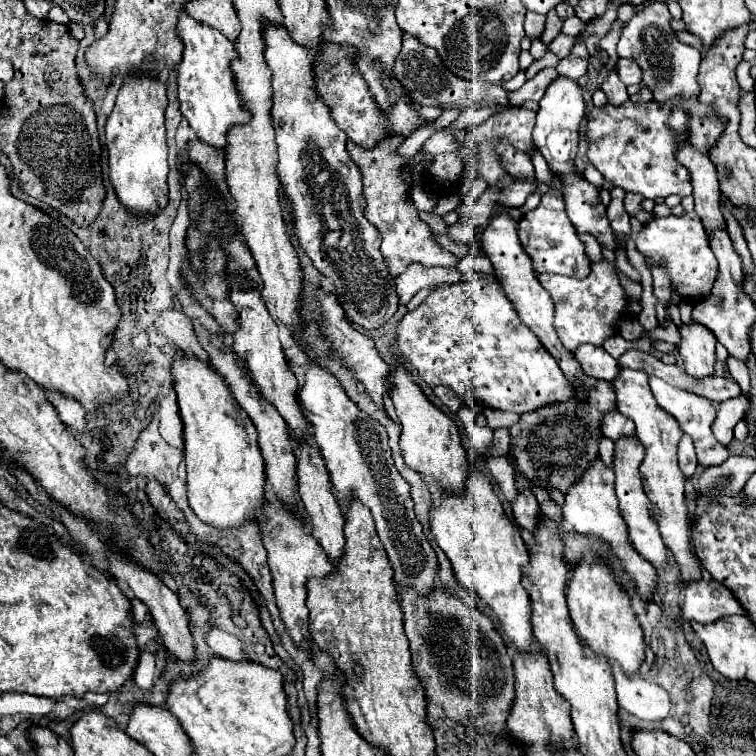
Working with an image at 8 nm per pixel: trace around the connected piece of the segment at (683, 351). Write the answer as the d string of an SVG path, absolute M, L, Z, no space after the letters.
M689 322L679 326L681 342L677 344L679 354L685 362L685 372L693 378L713 376L715 370L715 336L703 324Z

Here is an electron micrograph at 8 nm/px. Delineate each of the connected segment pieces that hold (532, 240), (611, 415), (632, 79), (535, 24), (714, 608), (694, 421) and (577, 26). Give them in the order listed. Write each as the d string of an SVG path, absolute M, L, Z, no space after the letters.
M549 190L543 194L539 206L531 212L525 212L517 222L517 234L523 250L533 260L533 270L537 274L563 274L571 278L585 278L591 272L591 262L585 256L585 246L579 240L575 228L567 220L567 212L563 208L563 196L559 190Z
M617 410L607 412L607 414L603 416L603 420L601 420L599 428L601 428L603 436L611 438L613 442L615 442L619 436L629 436L629 434L635 434L635 424L633 424L627 416L619 414Z
M619 58L617 60L617 72L619 72L619 78L623 84L639 84L643 80L643 72L641 68L633 62L633 60L625 60L625 58Z
M527 12L527 18L525 18L525 34L529 36L529 40L537 40L541 34L543 34L543 28L545 28L545 16L543 14L537 14L537 12Z
M699 580L693 584L687 584L685 588L685 606L683 606L683 620L685 622L699 622L699 624L711 624L715 620L721 620L725 616L747 616L747 610L739 604L739 600L733 596L729 588L723 584L711 580Z
M651 378L649 384L651 384L651 390L653 390L653 396L655 396L657 404L659 404L663 410L667 410L667 412L679 422L679 426L681 426L681 430L683 430L685 434L689 434L689 436L693 438L695 452L697 452L697 460L699 460L699 464L701 464L703 468L717 466L717 464L721 464L721 462L725 462L725 460L729 458L727 448L725 448L723 444L719 444L719 442L715 440L713 432L711 432L711 424L715 422L715 416L717 416L717 410L715 410L715 406L711 404L711 400L701 398L701 396L695 396L695 394L685 392L685 390L679 390L679 388L675 388L675 386L659 380L659 378Z
M567 18L563 22L563 34L571 34L571 36L577 36L581 34L585 28L585 24L579 20L579 18Z

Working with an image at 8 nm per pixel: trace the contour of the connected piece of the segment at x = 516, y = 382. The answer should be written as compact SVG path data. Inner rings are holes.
M473 272L473 276L475 278L469 278L459 284L445 284L435 288L419 308L407 312L397 326L397 342L393 346L393 352L405 356L405 360L419 372L419 376L429 386L449 386L465 404L467 376L471 378L475 400L487 408L525 414L555 402L567 402L569 396L573 398L573 386L565 380L565 374L561 372L559 364L555 364L555 358L543 348L543 344L539 344L537 336L519 320L499 280L477 272Z

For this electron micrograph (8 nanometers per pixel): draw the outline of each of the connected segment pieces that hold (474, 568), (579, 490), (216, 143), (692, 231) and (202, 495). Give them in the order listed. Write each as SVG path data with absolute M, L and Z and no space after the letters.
M479 466L469 470L465 484L465 496L441 492L439 506L429 510L431 532L439 548L451 560L455 578L463 586L477 592L481 600L493 608L501 622L503 634L513 642L511 646L519 652L531 650L533 632L531 622L527 620L527 612L531 612L531 598L521 586L521 568L529 562L527 546L517 524L507 518L493 490L491 478Z
M595 460L595 464L591 464L591 468L587 468L583 472L583 476L579 480L575 480L575 484L569 488L569 492L565 494L565 504L563 504L563 518L567 522L567 526L571 524L573 530L577 530L579 534L591 534L595 538L601 538L607 542L611 556L619 556L629 572L629 576L635 582L635 588L641 592L643 598L651 596L655 586L657 586L657 574L655 568L643 560L635 548L629 544L629 536L627 536L627 526L619 514L619 506L617 506L617 496L613 490L613 468L605 466L603 460Z
M187 12L179 14L177 28L185 44L183 60L177 68L181 114L187 118L189 126L201 142L225 152L229 130L235 126L243 126L251 120L251 112L247 112L243 100L239 100L241 94L237 92L235 76L231 72L231 60L237 58L237 52L219 30L199 24Z
M685 212L683 216L655 218L639 234L631 234L631 238L635 240L637 250L643 256L651 258L651 264L657 264L659 260L667 262L673 288L677 288L677 294L681 298L689 298L689 302L699 302L711 294L717 276L717 260L709 248L705 228L695 212Z
M177 354L171 374L183 420L189 506L199 520L215 528L233 528L257 518L255 510L263 504L265 472L255 426L235 404L225 380L205 360Z

